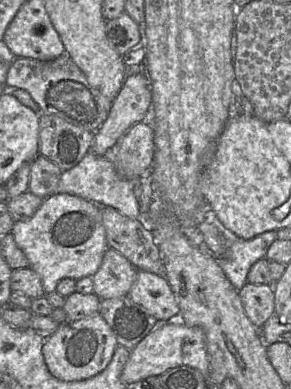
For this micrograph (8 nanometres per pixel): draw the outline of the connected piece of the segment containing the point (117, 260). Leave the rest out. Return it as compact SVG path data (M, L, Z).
M108 249L98 271L92 276L93 293L101 300L128 296L137 268L114 249Z

